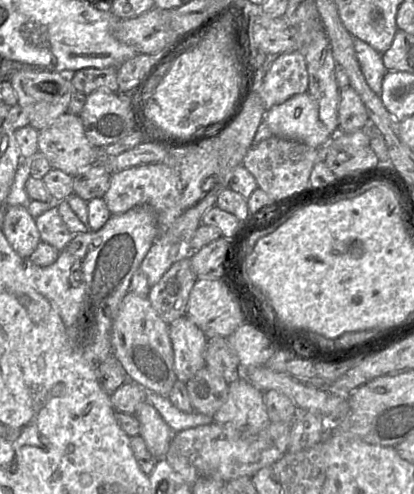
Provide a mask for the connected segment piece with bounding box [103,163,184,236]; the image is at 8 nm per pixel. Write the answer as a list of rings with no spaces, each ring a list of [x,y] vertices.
[[[151,163],[112,173],[109,189],[103,199],[111,215],[123,214],[138,205],[150,205],[156,212],[160,236],[184,212],[181,197],[182,183],[178,171],[163,163]]]

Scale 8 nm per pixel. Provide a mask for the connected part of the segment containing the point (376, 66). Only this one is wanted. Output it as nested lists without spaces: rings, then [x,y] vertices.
[[[354,37],[354,47],[368,86],[381,97],[383,79],[388,72],[384,66],[382,54],[356,37]]]

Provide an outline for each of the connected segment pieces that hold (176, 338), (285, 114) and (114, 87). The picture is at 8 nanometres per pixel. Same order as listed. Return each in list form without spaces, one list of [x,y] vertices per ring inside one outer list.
[[[186,315],[169,325],[174,353],[174,370],[178,380],[186,383],[198,370],[206,366],[206,334]]]
[[[308,92],[267,110],[264,121],[273,136],[299,141],[313,148],[325,146],[331,140],[332,135],[319,119],[318,104]]]
[[[117,67],[84,68],[69,74],[74,89],[85,95],[97,90],[118,92]]]

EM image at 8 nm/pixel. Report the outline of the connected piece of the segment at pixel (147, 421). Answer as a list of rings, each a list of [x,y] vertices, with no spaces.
[[[147,401],[133,414],[140,423],[140,434],[149,452],[157,459],[165,458],[175,434],[156,409]]]

